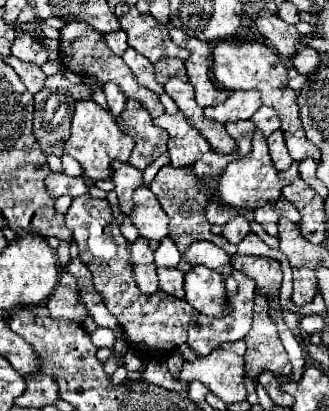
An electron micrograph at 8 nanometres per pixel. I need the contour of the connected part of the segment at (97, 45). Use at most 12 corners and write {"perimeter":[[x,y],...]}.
{"perimeter":[[71,21],[61,29],[63,65],[115,81],[127,99],[163,113],[159,95],[141,87],[99,31]]}

